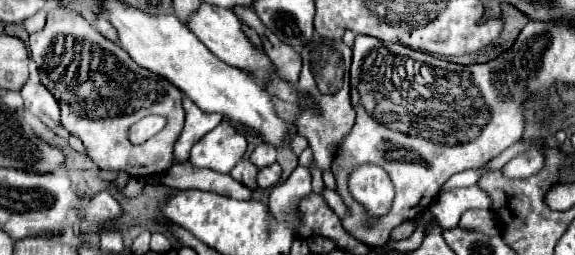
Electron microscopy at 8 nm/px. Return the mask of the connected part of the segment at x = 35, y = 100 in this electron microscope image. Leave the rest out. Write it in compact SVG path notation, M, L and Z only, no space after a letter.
M27 82L27 84L21 88L21 96L23 96L25 106L27 106L47 128L51 128L51 130L53 130L57 136L61 136L61 138L69 138L69 134L63 130L63 126L61 126L59 120L59 104L57 104L57 100L53 98L53 94L51 94L43 84Z

